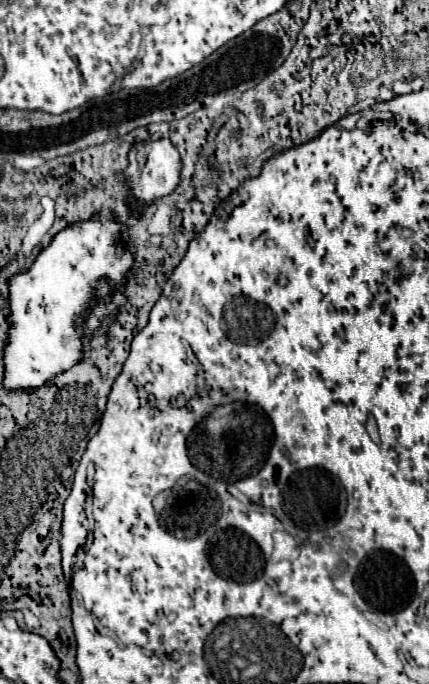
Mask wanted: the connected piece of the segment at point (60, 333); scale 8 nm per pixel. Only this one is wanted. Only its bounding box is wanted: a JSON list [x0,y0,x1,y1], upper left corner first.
[5,215,133,389]

